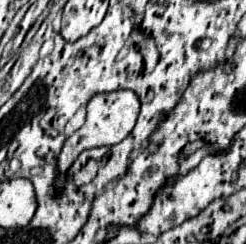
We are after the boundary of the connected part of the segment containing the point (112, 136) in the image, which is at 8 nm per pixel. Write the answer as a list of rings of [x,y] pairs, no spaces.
[[[118,90],[110,93],[100,93],[87,104],[87,120],[85,124],[71,134],[65,140],[65,146],[61,150],[61,154],[57,156],[57,166],[59,166],[59,178],[57,178],[57,188],[63,186],[65,180],[65,172],[69,170],[71,162],[87,148],[97,148],[97,146],[113,146],[117,142],[121,142],[123,138],[127,138],[127,134],[133,130],[135,120],[139,116],[139,98],[131,90]]]

